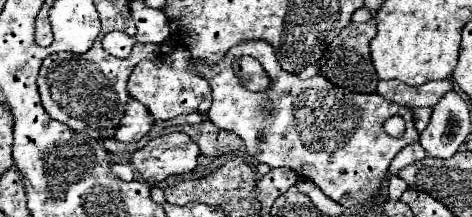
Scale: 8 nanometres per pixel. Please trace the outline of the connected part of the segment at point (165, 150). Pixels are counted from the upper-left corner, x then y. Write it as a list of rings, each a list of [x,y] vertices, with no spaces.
[[[170,133],[152,139],[144,149],[132,155],[132,167],[150,183],[164,181],[170,175],[190,173],[198,161],[198,147],[184,133]]]

